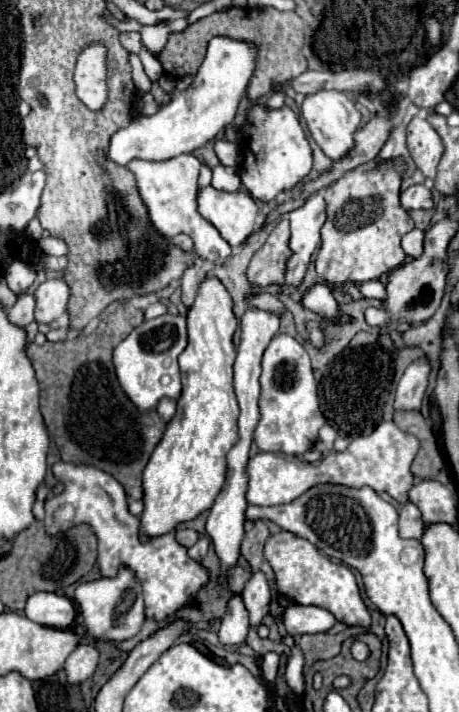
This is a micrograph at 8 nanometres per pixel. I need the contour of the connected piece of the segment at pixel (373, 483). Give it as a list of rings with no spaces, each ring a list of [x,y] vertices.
[[[391,420],[379,424],[369,436],[355,438],[345,452],[327,454],[325,458],[319,460],[319,464],[309,464],[295,456],[259,452],[247,464],[247,472],[249,472],[247,502],[257,506],[279,506],[293,502],[311,486],[339,484],[339,486],[351,486],[355,490],[369,486],[377,494],[387,492],[399,504],[407,504],[407,492],[413,486],[413,474],[409,466],[417,454],[417,448],[419,448],[417,438],[399,430],[397,424]]]

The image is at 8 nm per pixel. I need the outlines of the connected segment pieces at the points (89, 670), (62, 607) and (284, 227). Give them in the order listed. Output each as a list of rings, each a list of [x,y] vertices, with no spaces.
[[[81,644],[71,652],[63,668],[67,672],[67,680],[71,684],[79,684],[93,676],[97,664],[99,664],[99,650],[93,644]]]
[[[39,592],[27,598],[25,616],[37,624],[51,628],[69,628],[75,618],[73,602],[67,596]]]
[[[281,218],[281,222],[273,228],[267,242],[255,252],[247,278],[257,286],[281,284],[285,272],[285,260],[289,256],[289,222]]]

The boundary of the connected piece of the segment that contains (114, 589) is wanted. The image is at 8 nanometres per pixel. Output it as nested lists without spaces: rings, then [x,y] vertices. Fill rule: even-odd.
[[[123,566],[115,578],[99,578],[93,582],[79,584],[75,590],[75,600],[81,608],[81,614],[85,618],[85,626],[89,634],[101,640],[127,640],[133,638],[143,622],[145,622],[145,602],[143,602],[143,588],[139,578]]]

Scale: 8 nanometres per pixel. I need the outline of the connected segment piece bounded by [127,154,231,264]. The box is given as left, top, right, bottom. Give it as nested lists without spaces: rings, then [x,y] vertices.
[[[179,154],[169,160],[161,162],[147,162],[147,160],[131,160],[127,168],[137,176],[139,194],[149,210],[149,218],[153,226],[167,238],[185,232],[195,242],[195,252],[211,260],[213,264],[225,264],[231,256],[231,246],[221,238],[217,228],[213,228],[207,220],[201,218],[197,212],[197,176],[201,170],[201,162],[193,154]]]

